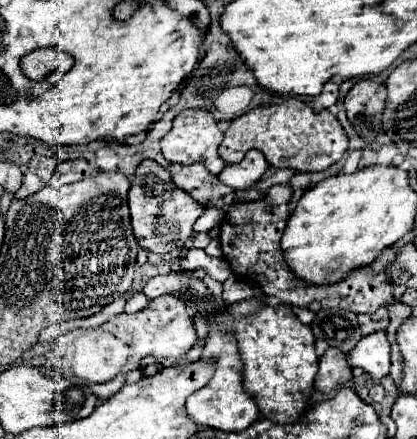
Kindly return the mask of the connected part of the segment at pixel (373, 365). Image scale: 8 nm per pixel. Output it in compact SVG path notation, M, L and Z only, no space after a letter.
M374 332L364 336L356 348L348 354L348 364L358 366L372 378L384 378L390 372L390 342L386 332Z

